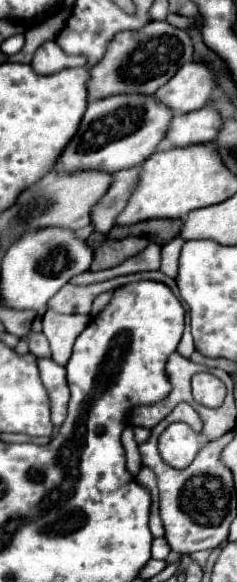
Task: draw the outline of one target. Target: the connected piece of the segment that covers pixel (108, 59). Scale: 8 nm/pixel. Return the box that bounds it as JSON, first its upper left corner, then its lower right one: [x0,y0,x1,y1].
[88,22,192,100]

